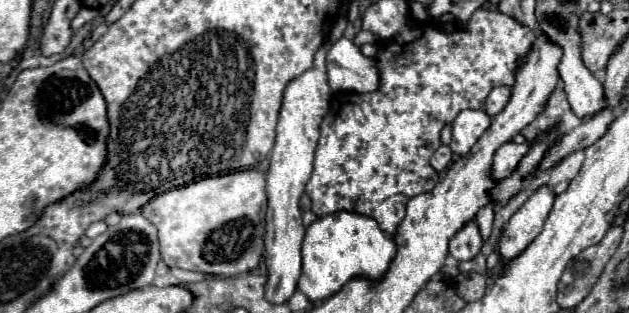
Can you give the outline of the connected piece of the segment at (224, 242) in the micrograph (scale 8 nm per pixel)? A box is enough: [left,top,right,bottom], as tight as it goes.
[141,168,265,276]

